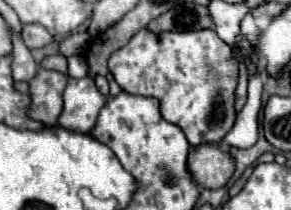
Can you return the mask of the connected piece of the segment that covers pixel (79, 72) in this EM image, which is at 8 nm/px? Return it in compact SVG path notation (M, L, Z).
M69 56L69 76L73 78L85 78L87 76L87 62L83 56Z

